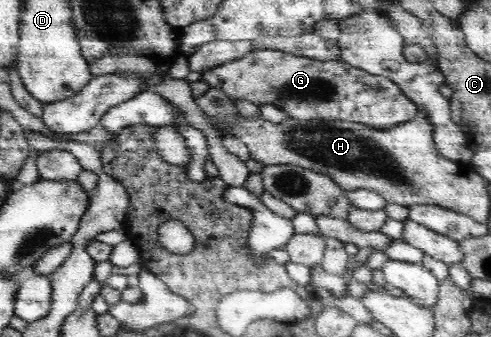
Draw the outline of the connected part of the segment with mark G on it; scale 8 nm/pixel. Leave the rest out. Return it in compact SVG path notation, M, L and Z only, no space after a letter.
M256 48L240 59L202 72L201 79L208 84L208 87L220 88L232 101L246 100L258 107L264 104L274 104L286 112L286 117L290 116L298 121L328 118L358 122L375 128L389 128L414 119L418 113L418 106L407 98L400 90L400 86L392 80L352 67L342 59L322 61L286 53L282 50Z

